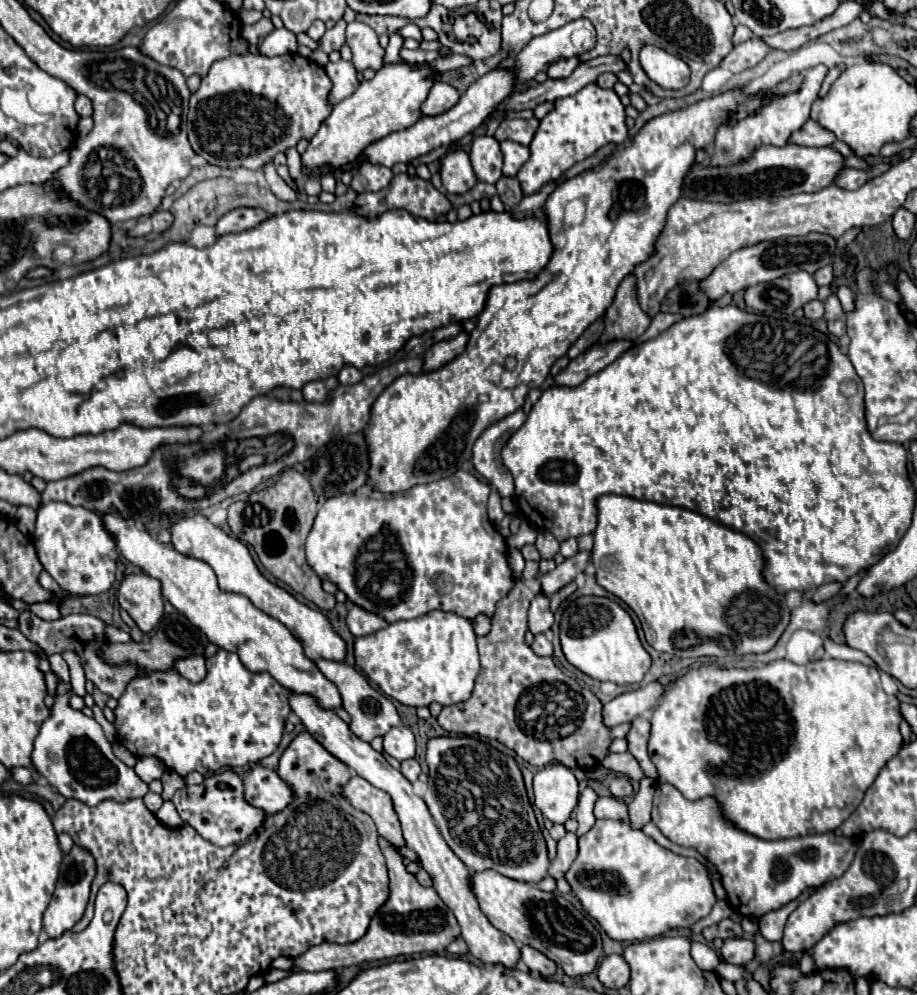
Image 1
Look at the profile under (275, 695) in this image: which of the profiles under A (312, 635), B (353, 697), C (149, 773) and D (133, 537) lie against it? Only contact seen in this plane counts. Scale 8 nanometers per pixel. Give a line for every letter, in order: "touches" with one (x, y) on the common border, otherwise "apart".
A: apart
B: apart
C: touches (155, 757)
D: touches (255, 671)

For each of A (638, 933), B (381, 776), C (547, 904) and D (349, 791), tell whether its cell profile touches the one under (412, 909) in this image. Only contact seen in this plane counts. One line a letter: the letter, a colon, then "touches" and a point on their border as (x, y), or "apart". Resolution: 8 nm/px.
A: apart
B: touches (449, 909)
C: apart
D: touches (386, 840)

